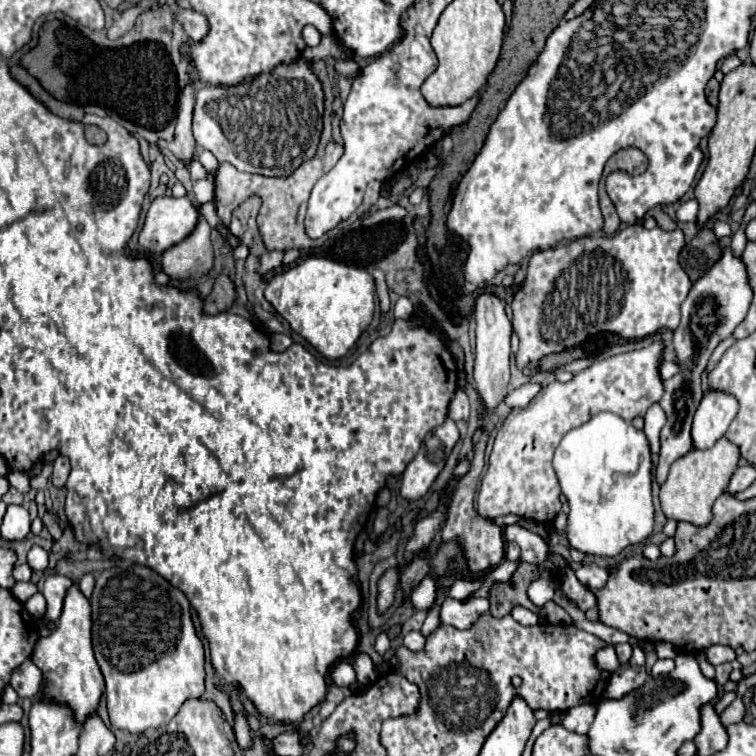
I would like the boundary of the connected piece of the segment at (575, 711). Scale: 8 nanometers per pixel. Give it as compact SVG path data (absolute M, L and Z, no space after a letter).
M581 704L577 708L571 708L565 712L565 718L563 718L563 726L571 732L577 732L577 734L587 734L587 730L591 728L591 722L595 718L595 706L593 704Z

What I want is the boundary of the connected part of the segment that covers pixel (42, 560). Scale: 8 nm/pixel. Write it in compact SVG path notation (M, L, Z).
M33 546L33 548L27 552L27 564L29 564L33 570L45 570L45 568L47 568L47 558L49 558L49 554L47 554L41 546Z

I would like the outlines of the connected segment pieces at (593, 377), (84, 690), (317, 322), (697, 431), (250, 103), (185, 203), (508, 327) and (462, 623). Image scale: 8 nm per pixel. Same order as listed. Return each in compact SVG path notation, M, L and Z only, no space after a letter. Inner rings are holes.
M653 342L647 348L617 354L607 360L593 362L591 368L575 374L567 384L553 382L525 408L513 408L501 428L489 456L489 466L483 474L477 512L481 516L499 518L505 514L521 514L523 518L547 524L561 510L561 488L551 464L553 452L567 430L585 424L597 412L609 410L625 420L643 416L645 410L663 396L663 382L659 376L663 346Z
M73 582L71 588L67 590L63 612L55 632L47 638L41 638L35 644L31 660L43 672L43 686L41 686L43 698L69 704L79 722L83 722L91 712L97 710L99 698L103 696L105 690L105 682L95 662L91 646L91 604L89 598L85 598L83 592L79 590L77 582Z
M309 256L297 262L297 266L273 276L265 298L291 324L293 332L301 334L325 358L337 360L349 352L373 318L375 282L363 267Z
M707 392L693 418L693 450L711 448L719 438L723 438L735 414L737 400L731 394Z
M297 60L289 66L279 66L275 74L265 74L265 76L259 76L255 82L251 84L243 84L243 86L237 86L237 88L199 88L195 92L195 108L193 108L193 138L197 142L197 146L201 146L203 150L209 150L213 152L213 156L219 160L219 162L229 162L233 164L237 170L241 172L255 172L255 174L263 174L263 176L289 176L293 170L299 168L299 164L307 158L313 158L315 152L317 152L317 142L319 142L319 136L321 136L321 116L323 116L323 92L321 92L321 82L315 78L315 74L311 72L311 66L305 62L305 60ZM287 84L289 84L289 92L307 92L309 96L289 96L287 92Z
M157 198L153 200L139 244L151 254L163 254L167 248L183 242L197 226L199 210L191 198Z
M479 294L475 306L475 320L477 320L477 350L475 350L475 390L479 394L481 406L485 410L495 410L503 398L507 396L509 384L509 360L511 360L511 334L513 324L505 316L505 304L493 294Z
M445 598L439 610L441 624L451 624L455 628L469 628L483 612L487 612L487 598L471 598L469 602Z

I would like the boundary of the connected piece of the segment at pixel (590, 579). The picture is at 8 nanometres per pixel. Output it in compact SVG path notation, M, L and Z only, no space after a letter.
M581 564L575 568L575 576L581 584L589 588L603 588L607 582L607 568L601 568L597 564Z

